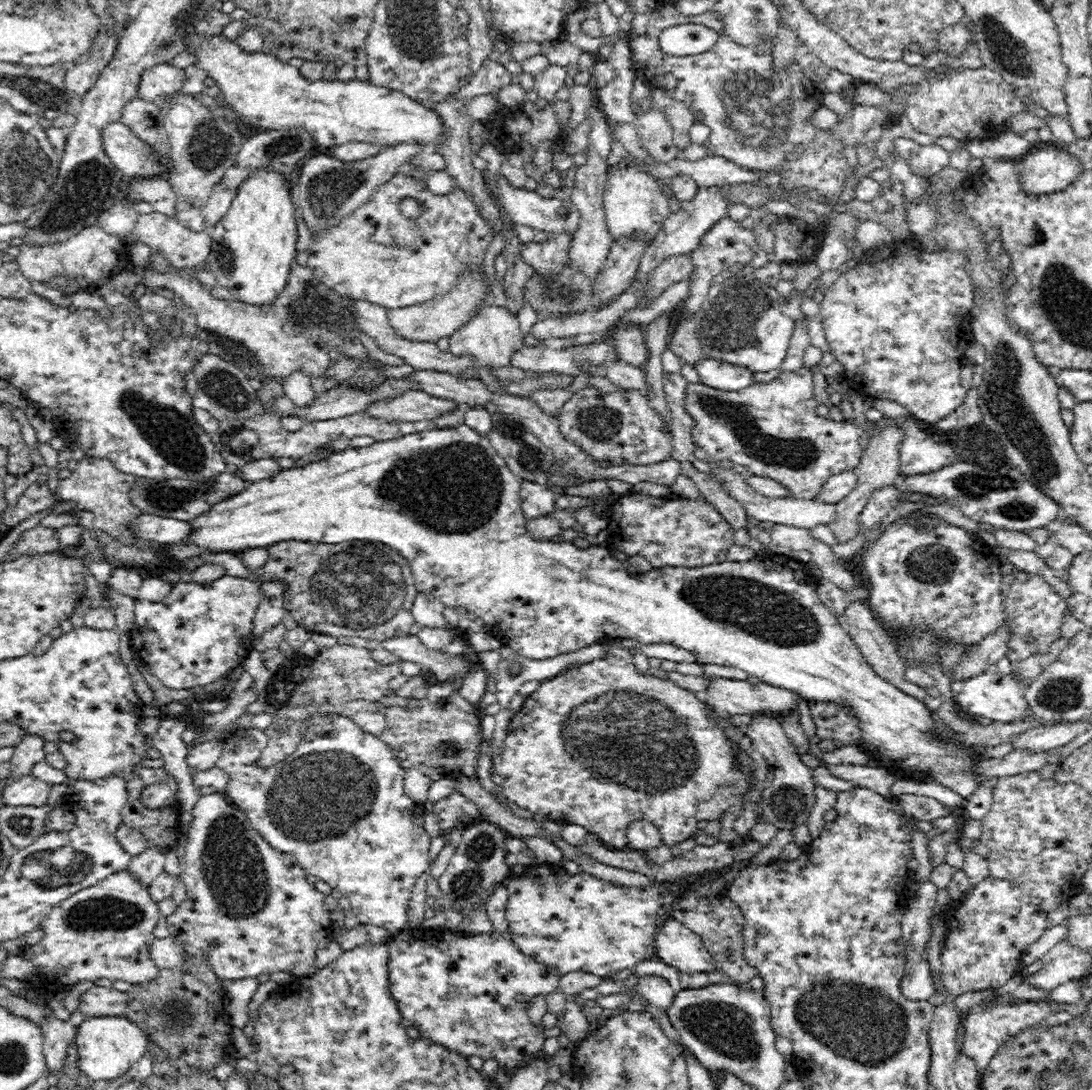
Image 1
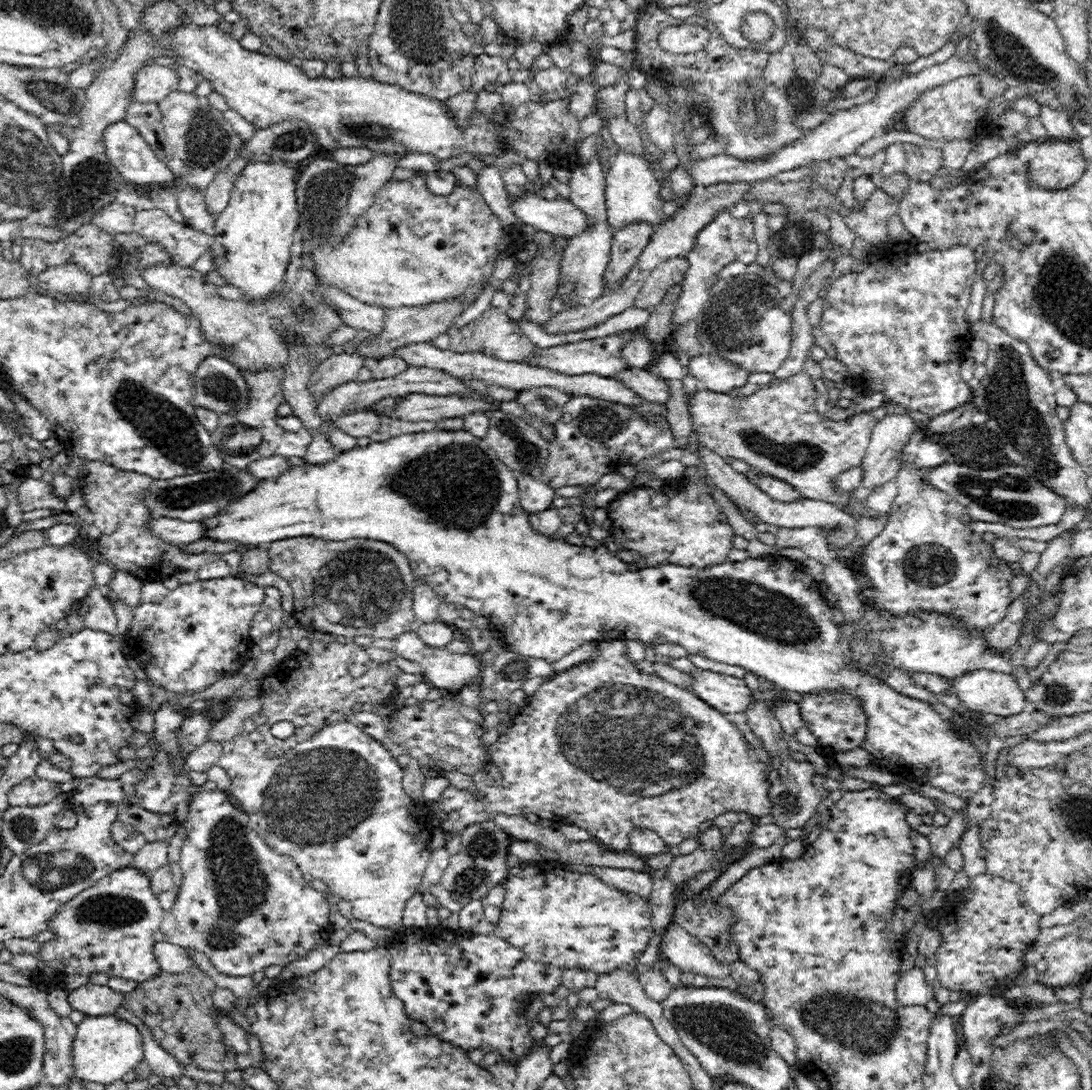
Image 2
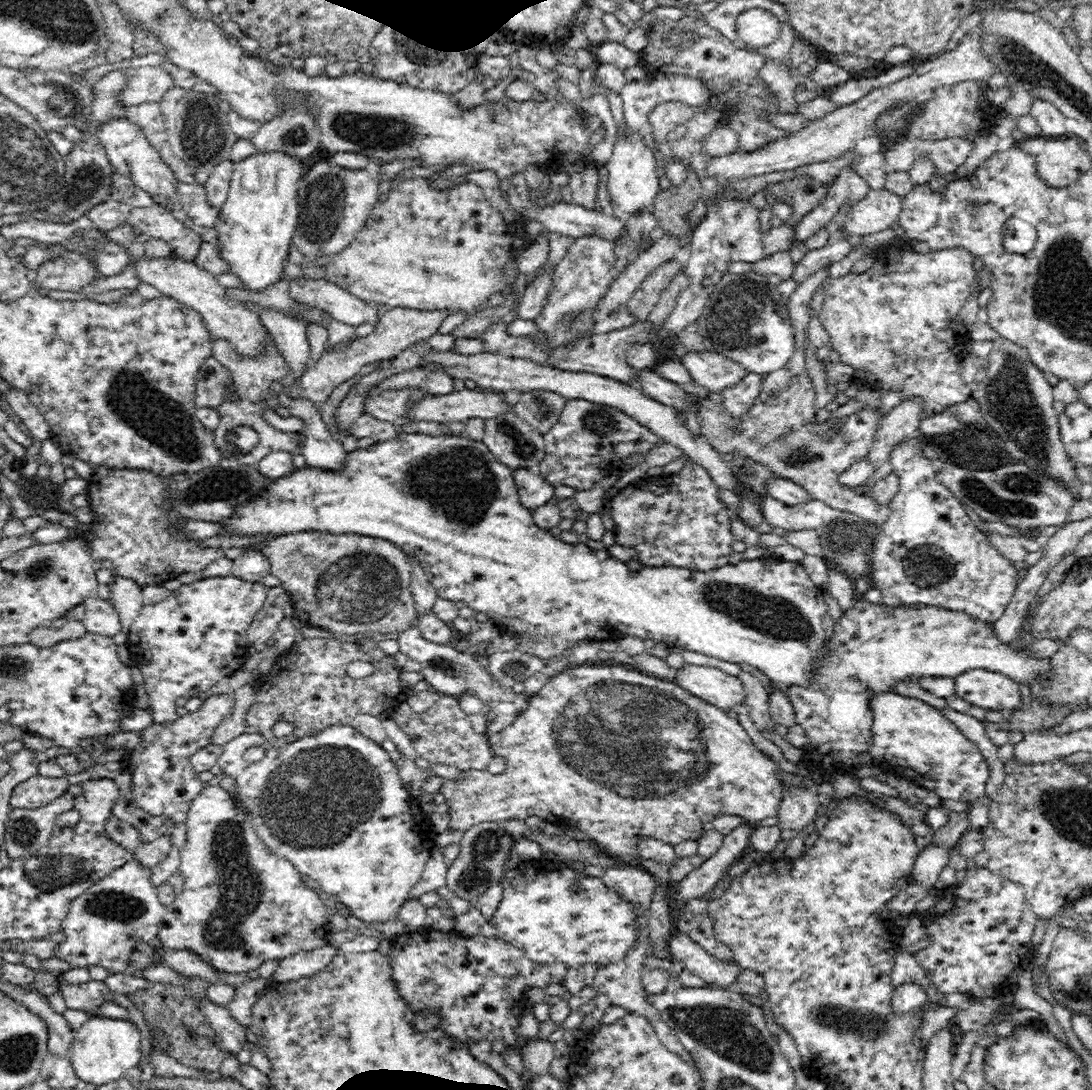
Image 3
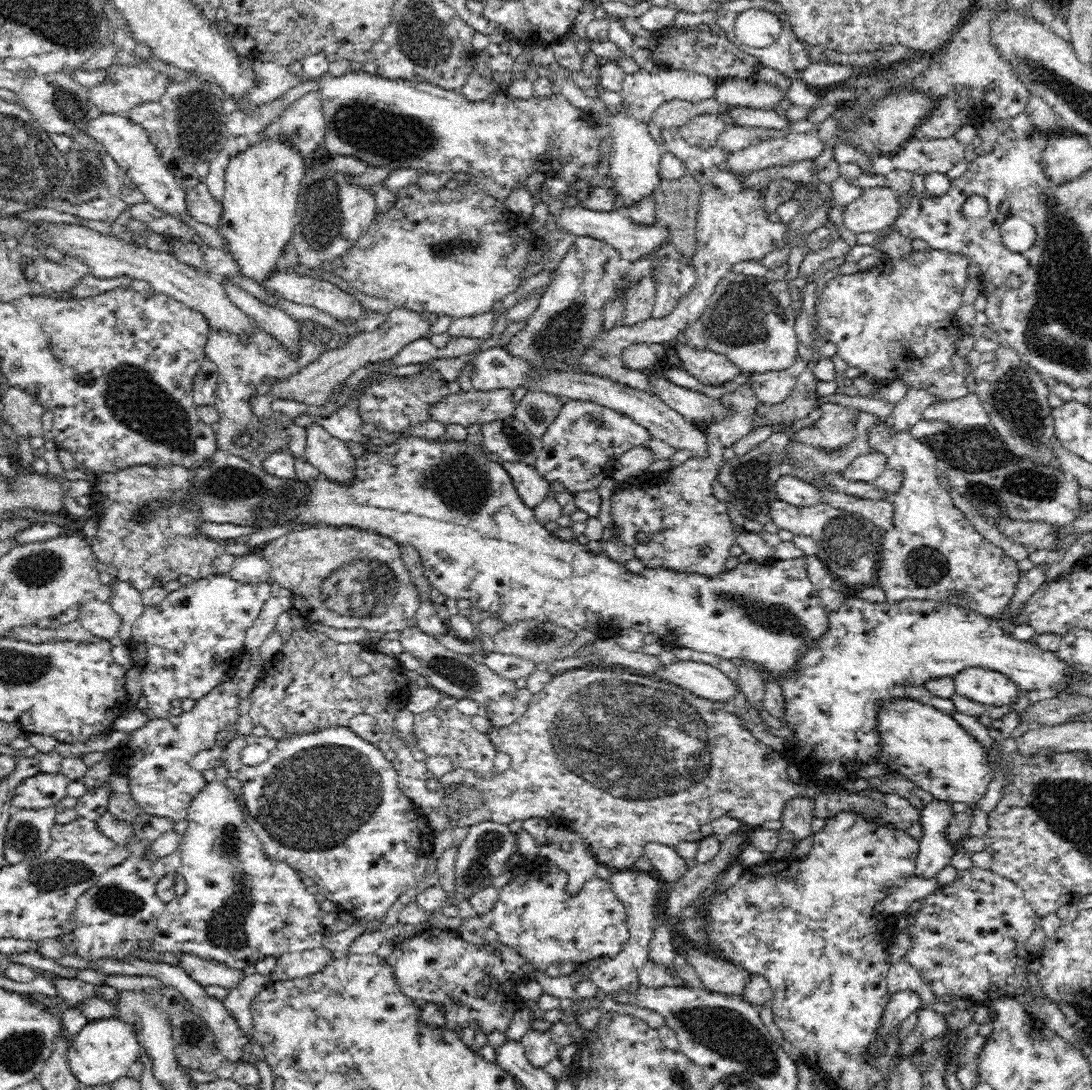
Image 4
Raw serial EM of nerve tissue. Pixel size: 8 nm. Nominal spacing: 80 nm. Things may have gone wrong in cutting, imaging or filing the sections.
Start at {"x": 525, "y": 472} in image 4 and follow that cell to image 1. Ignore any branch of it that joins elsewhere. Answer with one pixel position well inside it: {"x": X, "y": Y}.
{"x": 536, "y": 500}

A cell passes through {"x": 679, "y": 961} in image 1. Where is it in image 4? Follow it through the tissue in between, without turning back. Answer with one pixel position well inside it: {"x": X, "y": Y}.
{"x": 718, "y": 975}

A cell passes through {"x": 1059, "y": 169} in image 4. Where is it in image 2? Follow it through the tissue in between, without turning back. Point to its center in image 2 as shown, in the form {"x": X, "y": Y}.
{"x": 1058, "y": 164}

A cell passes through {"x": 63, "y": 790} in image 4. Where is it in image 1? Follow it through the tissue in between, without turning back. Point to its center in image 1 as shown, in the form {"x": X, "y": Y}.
{"x": 22, "y": 791}

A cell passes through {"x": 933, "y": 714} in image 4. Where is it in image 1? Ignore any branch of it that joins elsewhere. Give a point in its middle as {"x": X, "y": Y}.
{"x": 443, "y": 498}

